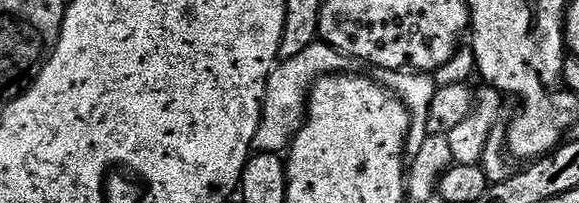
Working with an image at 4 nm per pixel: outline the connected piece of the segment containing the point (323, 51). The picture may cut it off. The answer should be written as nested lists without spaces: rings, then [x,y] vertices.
[[[316,40],[307,45],[298,55],[285,59],[271,71],[266,82],[265,98],[262,101],[260,128],[253,138],[253,151],[278,154],[289,147],[297,128],[305,118],[307,98],[312,85],[318,78],[331,71],[328,69],[331,68],[332,61],[335,66],[332,69],[335,71],[340,72],[345,69],[343,58],[336,57],[334,49]]]

